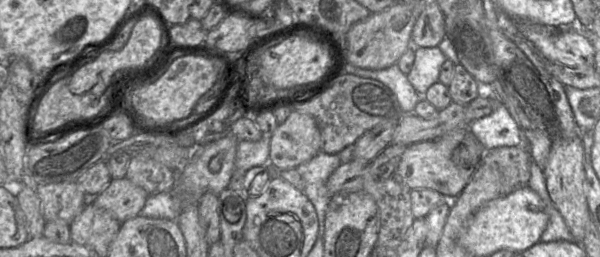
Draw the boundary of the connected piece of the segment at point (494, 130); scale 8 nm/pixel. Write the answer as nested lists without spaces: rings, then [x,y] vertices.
[[[502,103],[489,115],[472,121],[469,130],[486,151],[504,146],[524,146],[528,149],[526,138],[522,136],[519,126]]]

